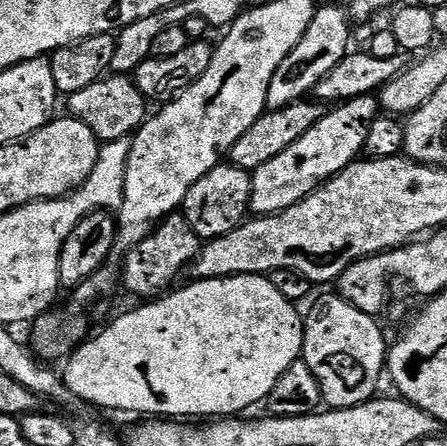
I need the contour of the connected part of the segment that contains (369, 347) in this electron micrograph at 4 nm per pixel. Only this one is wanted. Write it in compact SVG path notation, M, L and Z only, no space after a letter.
M336 293L325 295L303 315L305 332L301 358L319 383L326 408L350 407L365 403L378 394L377 382L387 367L387 339L378 320L359 313L355 305Z

